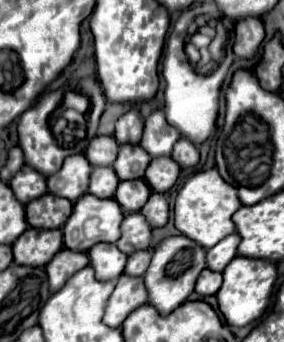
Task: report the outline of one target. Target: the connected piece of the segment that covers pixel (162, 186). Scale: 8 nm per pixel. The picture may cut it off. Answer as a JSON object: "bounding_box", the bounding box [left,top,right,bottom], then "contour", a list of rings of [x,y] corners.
{"bounding_box":[145,156,181,192],"contour":[[[171,156],[169,158],[153,158],[147,166],[145,182],[151,186],[151,190],[165,192],[175,184],[179,170],[181,170],[181,166],[177,166],[177,162]]]}

